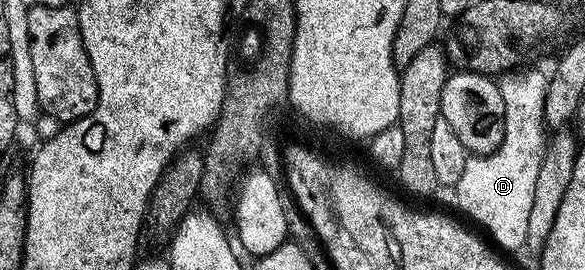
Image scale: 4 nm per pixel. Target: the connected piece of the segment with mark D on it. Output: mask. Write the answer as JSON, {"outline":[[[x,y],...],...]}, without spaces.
{"outline":[[[525,70],[514,71],[500,81],[505,111],[503,142],[486,156],[470,155],[465,173],[460,176],[455,189],[458,206],[478,224],[478,229],[486,228],[507,250],[521,250],[526,245],[535,182],[547,143],[544,120],[544,99],[548,92],[546,73],[521,71]]]}

